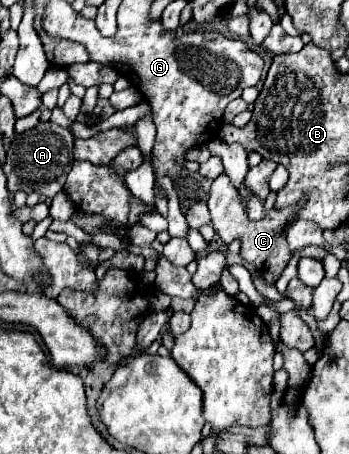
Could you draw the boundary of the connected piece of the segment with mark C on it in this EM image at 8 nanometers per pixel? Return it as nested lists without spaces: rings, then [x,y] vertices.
[[[222,173],[212,183],[212,191],[210,191],[210,199],[208,199],[208,209],[210,209],[210,215],[212,215],[212,225],[214,225],[216,233],[222,237],[222,241],[230,243],[234,239],[240,239],[242,241],[242,249],[240,249],[242,259],[244,261],[252,261],[268,283],[276,283],[276,279],[280,277],[282,269],[290,261],[290,253],[292,251],[288,249],[288,243],[286,243],[286,231],[296,221],[296,217],[294,217],[296,207],[288,207],[288,209],[280,209],[280,211],[272,209],[264,219],[248,221],[244,205],[240,203],[238,191],[230,183],[228,175]]]

